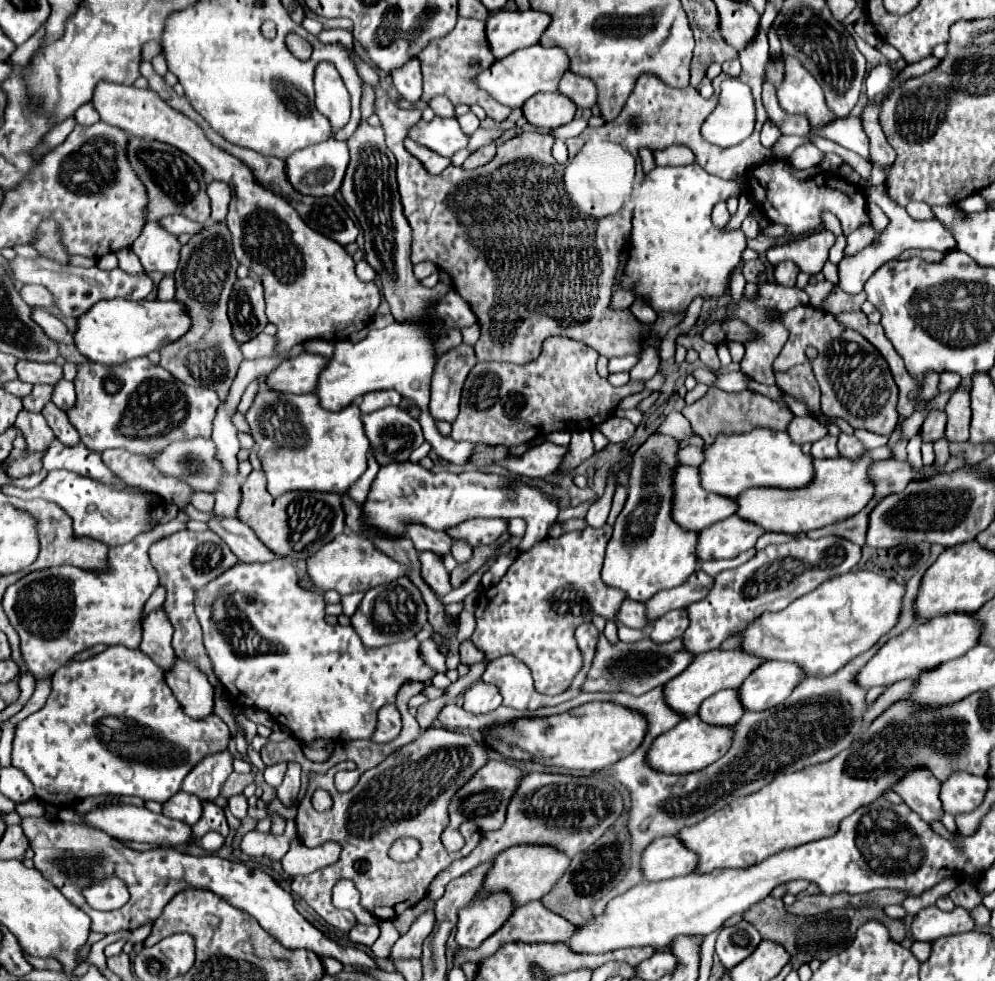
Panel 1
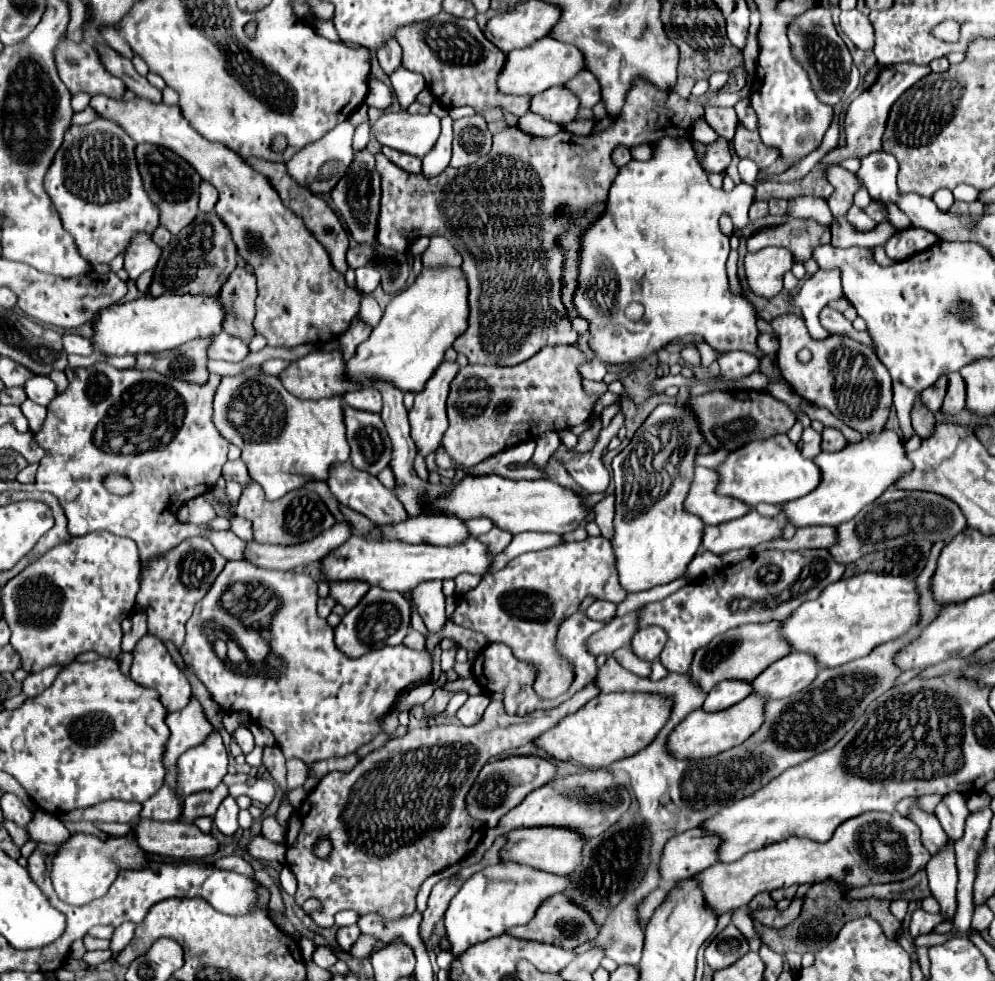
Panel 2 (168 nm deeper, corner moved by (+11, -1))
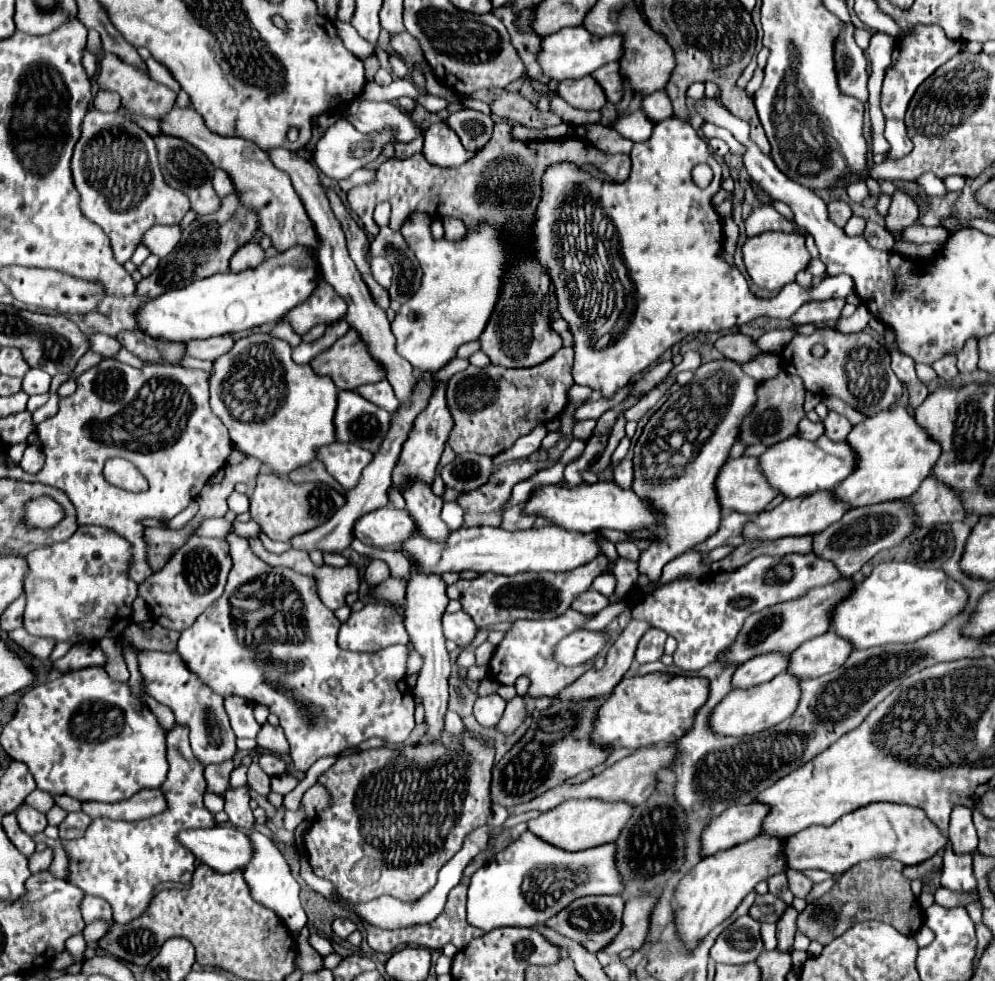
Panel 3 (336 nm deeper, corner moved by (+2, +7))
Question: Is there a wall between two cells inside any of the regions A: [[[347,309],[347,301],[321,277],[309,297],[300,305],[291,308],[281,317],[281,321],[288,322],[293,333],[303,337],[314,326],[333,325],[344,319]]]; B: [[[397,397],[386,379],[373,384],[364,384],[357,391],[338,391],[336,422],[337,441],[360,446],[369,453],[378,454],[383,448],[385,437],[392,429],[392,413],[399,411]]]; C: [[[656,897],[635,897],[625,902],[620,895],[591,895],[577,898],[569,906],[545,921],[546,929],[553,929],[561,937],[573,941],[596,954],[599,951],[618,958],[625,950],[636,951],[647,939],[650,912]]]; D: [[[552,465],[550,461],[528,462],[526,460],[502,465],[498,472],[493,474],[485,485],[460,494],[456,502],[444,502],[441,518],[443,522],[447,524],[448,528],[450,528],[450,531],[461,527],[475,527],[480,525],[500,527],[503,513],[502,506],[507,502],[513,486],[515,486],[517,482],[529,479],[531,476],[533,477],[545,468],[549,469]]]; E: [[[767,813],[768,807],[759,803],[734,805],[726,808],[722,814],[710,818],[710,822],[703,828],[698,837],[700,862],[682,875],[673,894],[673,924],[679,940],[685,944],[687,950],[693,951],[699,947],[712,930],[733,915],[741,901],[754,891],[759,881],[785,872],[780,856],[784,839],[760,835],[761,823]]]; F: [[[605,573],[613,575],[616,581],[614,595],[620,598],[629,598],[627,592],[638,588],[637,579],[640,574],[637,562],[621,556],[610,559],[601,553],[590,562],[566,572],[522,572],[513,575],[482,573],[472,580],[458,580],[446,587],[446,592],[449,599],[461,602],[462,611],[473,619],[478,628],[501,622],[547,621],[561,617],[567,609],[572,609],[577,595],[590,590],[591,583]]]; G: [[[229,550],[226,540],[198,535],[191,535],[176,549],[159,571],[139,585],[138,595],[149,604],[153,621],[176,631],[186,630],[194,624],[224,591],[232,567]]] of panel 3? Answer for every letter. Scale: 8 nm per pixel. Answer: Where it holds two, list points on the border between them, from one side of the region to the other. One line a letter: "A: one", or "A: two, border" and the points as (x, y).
A: one
B: two, border (355, 391), (373, 403), (391, 413)
C: two, border (626, 903), (621, 910), (620, 928), (602, 950)
D: two, border (457, 501), (464, 511), (463, 526)
E: two, border (759, 835), (757, 834), (740, 844), (716, 851), (700, 859)
F: one
G: one

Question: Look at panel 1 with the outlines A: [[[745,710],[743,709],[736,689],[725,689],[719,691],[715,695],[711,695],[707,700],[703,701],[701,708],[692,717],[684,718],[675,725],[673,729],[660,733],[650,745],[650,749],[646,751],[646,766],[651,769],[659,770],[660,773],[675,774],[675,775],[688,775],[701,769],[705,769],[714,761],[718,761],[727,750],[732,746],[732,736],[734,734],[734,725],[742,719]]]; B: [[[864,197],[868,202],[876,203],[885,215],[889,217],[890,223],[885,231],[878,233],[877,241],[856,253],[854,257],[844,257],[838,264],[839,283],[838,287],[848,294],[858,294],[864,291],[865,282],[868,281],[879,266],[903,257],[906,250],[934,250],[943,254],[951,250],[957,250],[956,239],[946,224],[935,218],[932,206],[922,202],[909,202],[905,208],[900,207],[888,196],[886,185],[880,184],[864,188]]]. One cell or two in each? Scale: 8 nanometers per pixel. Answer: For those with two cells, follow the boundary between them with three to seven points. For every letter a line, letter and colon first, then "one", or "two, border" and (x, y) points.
A: two, border (696, 713), (708, 724), (733, 728)
B: two, border (903, 208), (913, 218), (934, 218)

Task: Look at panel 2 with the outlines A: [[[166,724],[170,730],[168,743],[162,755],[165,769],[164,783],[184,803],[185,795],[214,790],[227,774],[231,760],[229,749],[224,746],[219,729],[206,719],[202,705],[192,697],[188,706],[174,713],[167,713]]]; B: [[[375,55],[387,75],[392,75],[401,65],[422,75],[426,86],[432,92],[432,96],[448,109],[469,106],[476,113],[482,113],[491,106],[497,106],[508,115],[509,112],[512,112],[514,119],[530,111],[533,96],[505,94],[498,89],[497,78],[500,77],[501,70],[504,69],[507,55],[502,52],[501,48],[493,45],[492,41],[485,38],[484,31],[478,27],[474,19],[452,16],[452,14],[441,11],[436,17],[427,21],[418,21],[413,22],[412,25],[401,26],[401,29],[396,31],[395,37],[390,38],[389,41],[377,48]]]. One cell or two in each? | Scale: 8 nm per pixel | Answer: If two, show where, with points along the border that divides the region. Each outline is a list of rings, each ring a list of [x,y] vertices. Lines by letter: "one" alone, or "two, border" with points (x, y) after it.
A: two, border (213, 727), (199, 744), (189, 747), (176, 762), (176, 781), (184, 795)
B: two, border (395, 37), (401, 49), (402, 64)

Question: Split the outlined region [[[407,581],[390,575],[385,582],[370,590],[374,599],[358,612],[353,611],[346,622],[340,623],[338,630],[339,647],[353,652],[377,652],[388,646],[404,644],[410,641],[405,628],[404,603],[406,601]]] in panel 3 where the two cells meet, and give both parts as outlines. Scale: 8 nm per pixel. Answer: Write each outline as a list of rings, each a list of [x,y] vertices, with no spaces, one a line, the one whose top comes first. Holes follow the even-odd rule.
[[[390,575],[385,582],[370,590],[370,594],[376,601],[387,601],[398,607],[404,607],[407,583],[406,580],[400,580]]]
[[[372,599],[358,612],[353,611],[346,622],[340,623],[338,630],[339,647],[358,653],[377,652],[395,644],[407,645],[409,641],[410,636],[405,628],[404,607],[387,601]]]

